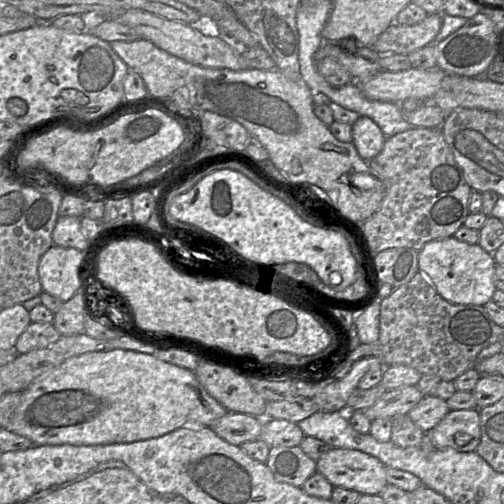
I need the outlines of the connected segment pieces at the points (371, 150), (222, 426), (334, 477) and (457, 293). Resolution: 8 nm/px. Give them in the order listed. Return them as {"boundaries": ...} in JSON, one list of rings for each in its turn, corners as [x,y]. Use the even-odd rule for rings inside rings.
{"boundaries":[[[[360,116],[352,125],[352,136],[359,156],[364,160],[376,157],[384,147],[386,136],[369,117]]],[[[228,412],[215,420],[210,427],[223,440],[230,444],[240,446],[247,441],[260,438],[263,419],[238,413]]],[[[331,448],[316,462],[321,473],[333,487],[356,491],[359,494],[379,495],[387,485],[386,466],[376,457],[353,449]]],[[[455,237],[437,239],[427,242],[418,252],[419,271],[431,282],[435,290],[447,301],[455,304],[474,304],[483,306],[496,289],[495,261],[493,253],[486,252],[479,244],[468,244]]]]}

